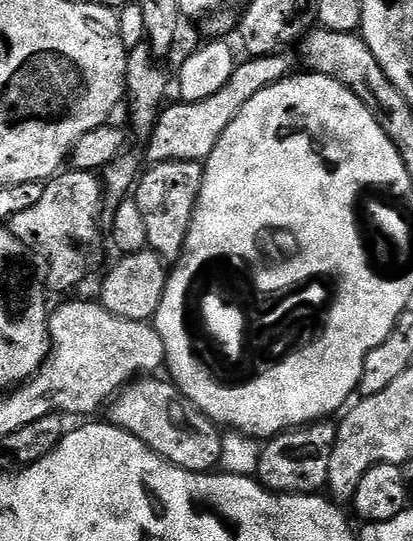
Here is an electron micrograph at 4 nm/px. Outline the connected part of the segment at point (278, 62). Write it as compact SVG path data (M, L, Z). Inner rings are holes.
M289 54L275 56L254 56L245 58L236 65L230 81L217 94L204 98L203 101L184 101L179 104L170 103L157 118L157 125L147 138L149 149L143 152L144 159L150 165L166 164L172 160L196 160L204 162L209 159L211 150L219 142L223 130L231 126L231 122L263 90L272 84L278 84L294 71L293 60Z

